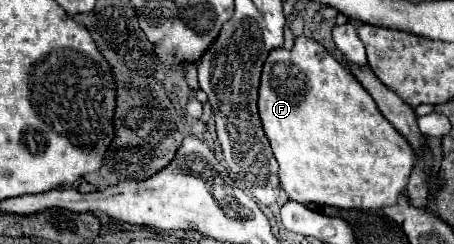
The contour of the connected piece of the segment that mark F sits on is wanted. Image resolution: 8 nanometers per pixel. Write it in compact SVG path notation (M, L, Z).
M298 36L292 50L274 48L268 54L258 86L258 114L280 164L282 188L294 202L328 204L346 210L378 210L396 204L398 194L408 184L414 166L412 146L386 122L356 76L312 38Z

